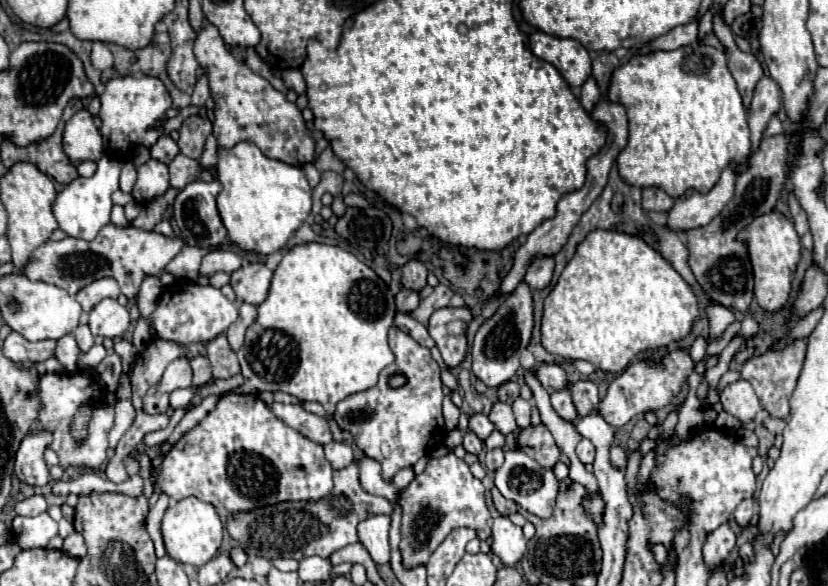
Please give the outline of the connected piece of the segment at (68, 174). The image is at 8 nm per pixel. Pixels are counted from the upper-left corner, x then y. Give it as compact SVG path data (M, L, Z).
M72 99L64 111L64 117L60 121L58 129L54 131L54 135L50 135L42 143L34 143L28 147L16 147L12 141L4 139L2 163L8 169L16 163L32 163L42 173L46 173L54 181L58 181L60 185L68 185L70 181L74 181L78 177L78 171L76 171L76 167L72 167L72 163L68 161L68 157L62 151L62 129L64 129L64 121L78 109L82 109L80 99Z

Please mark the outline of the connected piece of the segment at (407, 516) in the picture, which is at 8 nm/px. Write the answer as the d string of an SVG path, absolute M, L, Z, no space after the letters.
M448 453L438 459L428 459L426 469L414 477L414 481L402 491L402 559L404 565L414 567L414 565L426 565L434 549L440 545L440 541L446 539L446 535L456 529L456 527L476 527L478 535L490 535L492 529L492 517L486 507L484 499L484 485L470 473L470 467L466 465L464 459L458 459L454 453Z

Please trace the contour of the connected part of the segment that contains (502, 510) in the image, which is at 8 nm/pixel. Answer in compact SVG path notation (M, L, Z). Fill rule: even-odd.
M496 487L492 489L492 501L494 501L494 507L496 507L496 511L498 511L500 515L509 516L516 512L516 503L504 499Z

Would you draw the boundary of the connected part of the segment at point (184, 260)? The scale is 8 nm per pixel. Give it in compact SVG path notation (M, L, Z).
M184 247L168 265L166 269L170 273L174 273L178 279L188 279L188 281L196 281L196 273L198 273L198 265L200 259L208 253L214 251L218 247L208 247L208 249L200 249L200 247Z

